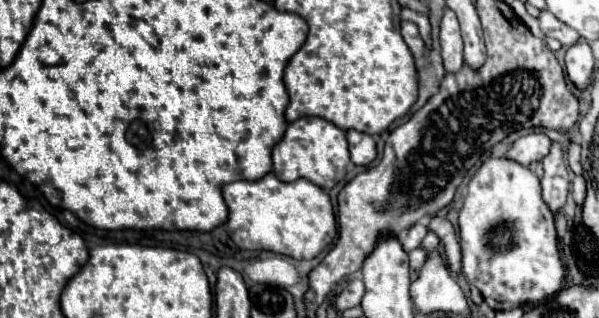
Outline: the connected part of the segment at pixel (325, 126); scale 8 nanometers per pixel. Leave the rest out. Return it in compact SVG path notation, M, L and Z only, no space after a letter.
M299 118L291 122L283 138L273 148L273 174L283 182L305 178L323 190L331 190L345 178L345 164L349 164L349 148L345 130L323 118Z

